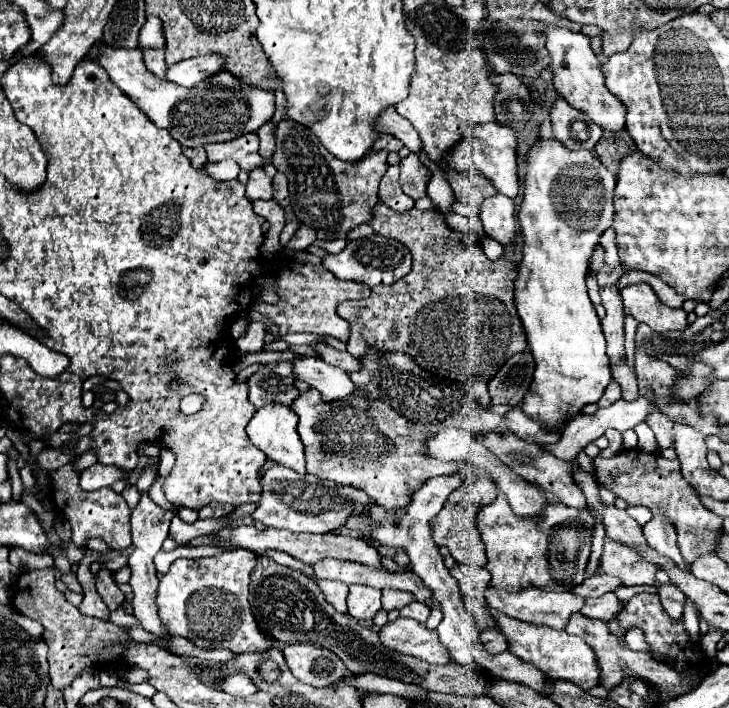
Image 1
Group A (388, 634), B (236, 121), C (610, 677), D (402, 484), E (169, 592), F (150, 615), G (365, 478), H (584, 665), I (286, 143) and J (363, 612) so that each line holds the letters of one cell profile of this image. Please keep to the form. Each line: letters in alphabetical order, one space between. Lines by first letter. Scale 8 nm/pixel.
A
B
C
D G
E
F
H
I
J

